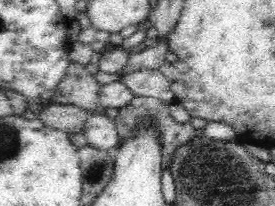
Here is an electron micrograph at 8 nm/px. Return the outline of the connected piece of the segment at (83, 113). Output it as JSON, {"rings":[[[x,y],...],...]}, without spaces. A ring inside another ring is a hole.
{"rings":[[[55,101],[37,113],[37,117],[46,127],[59,129],[68,134],[82,132],[89,116],[88,110],[77,105],[58,104]]]}

